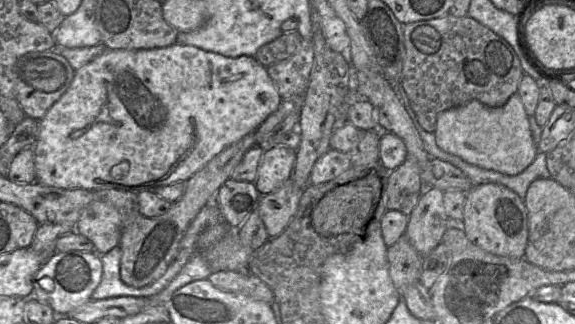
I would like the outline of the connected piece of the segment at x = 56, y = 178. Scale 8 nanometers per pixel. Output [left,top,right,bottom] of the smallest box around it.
[33,43,282,193]

